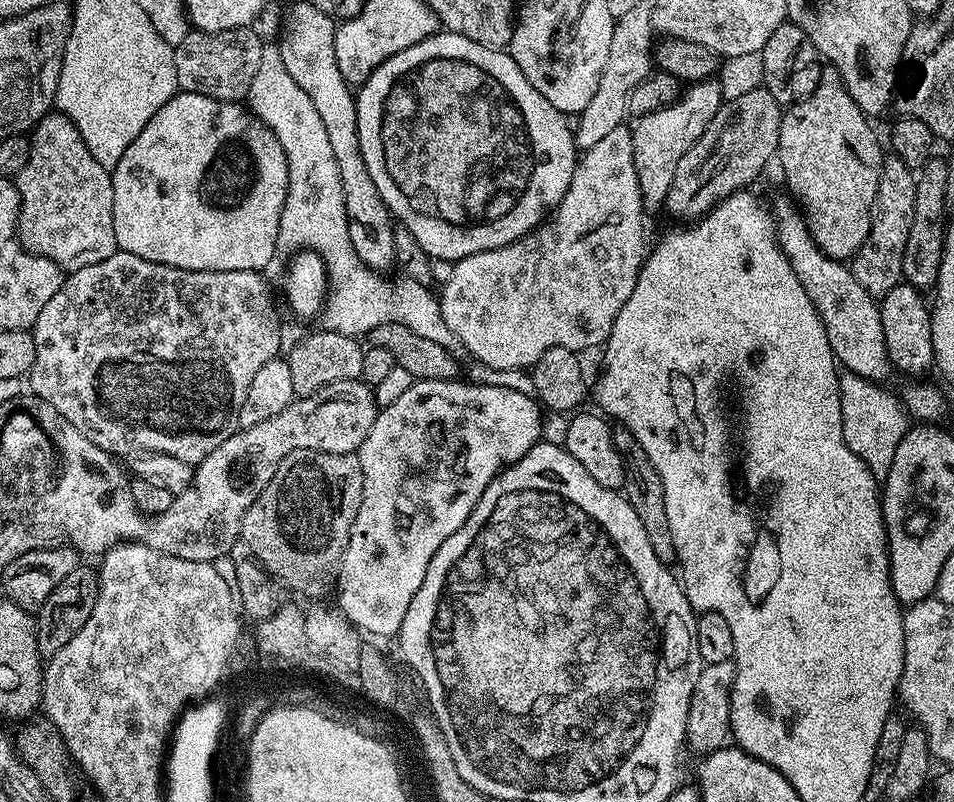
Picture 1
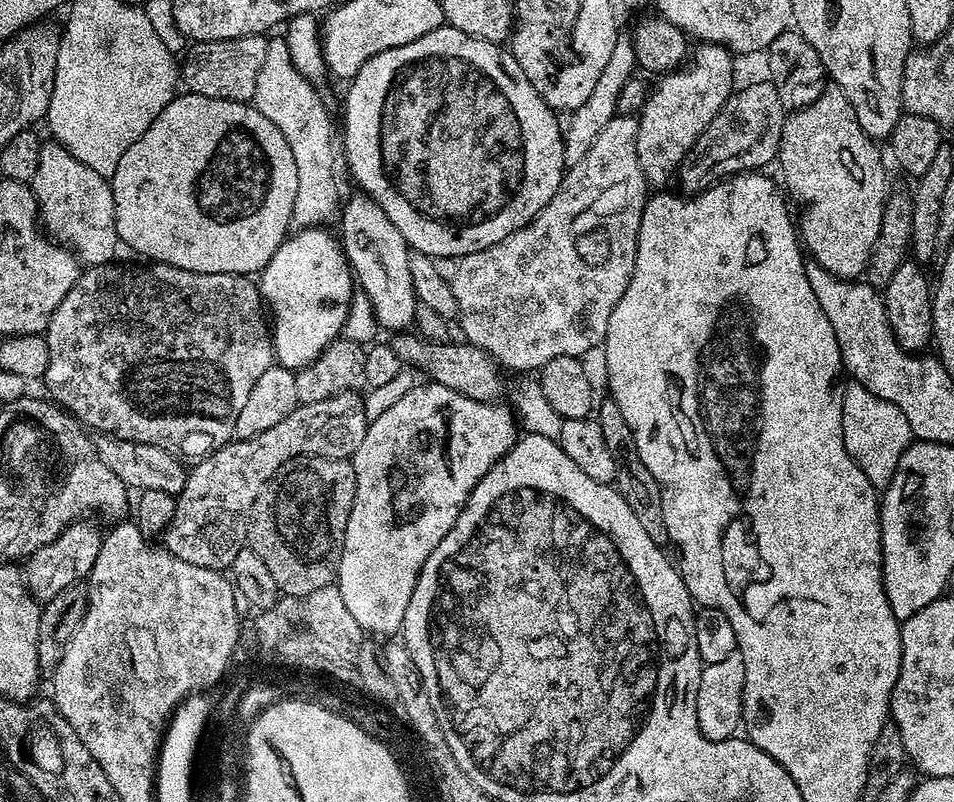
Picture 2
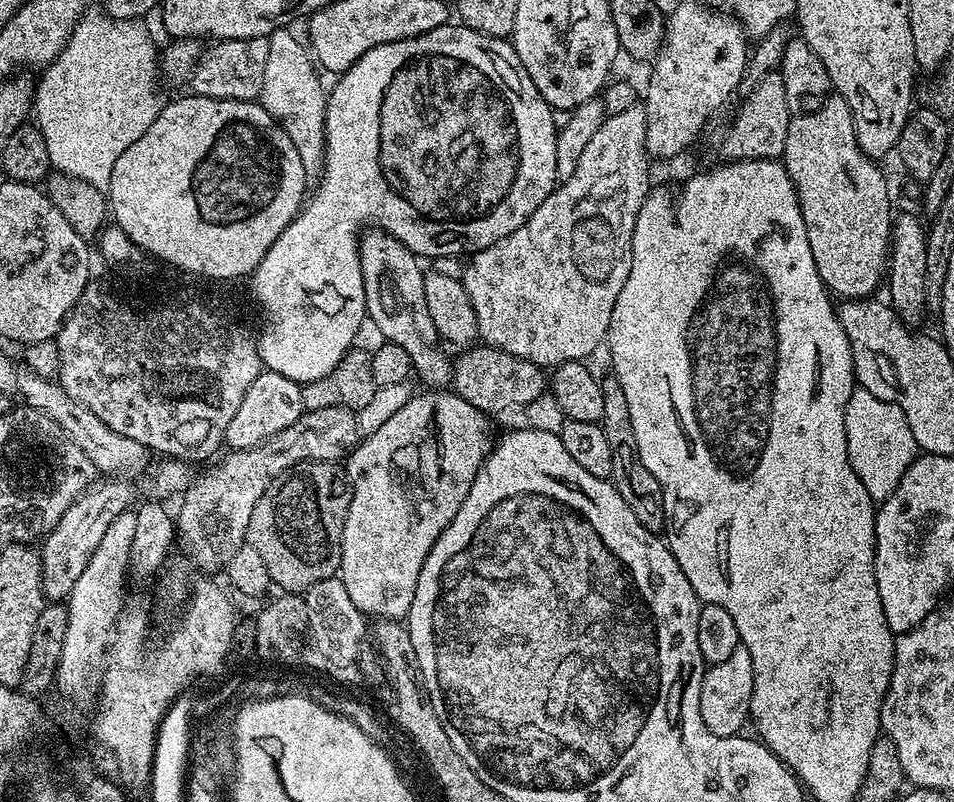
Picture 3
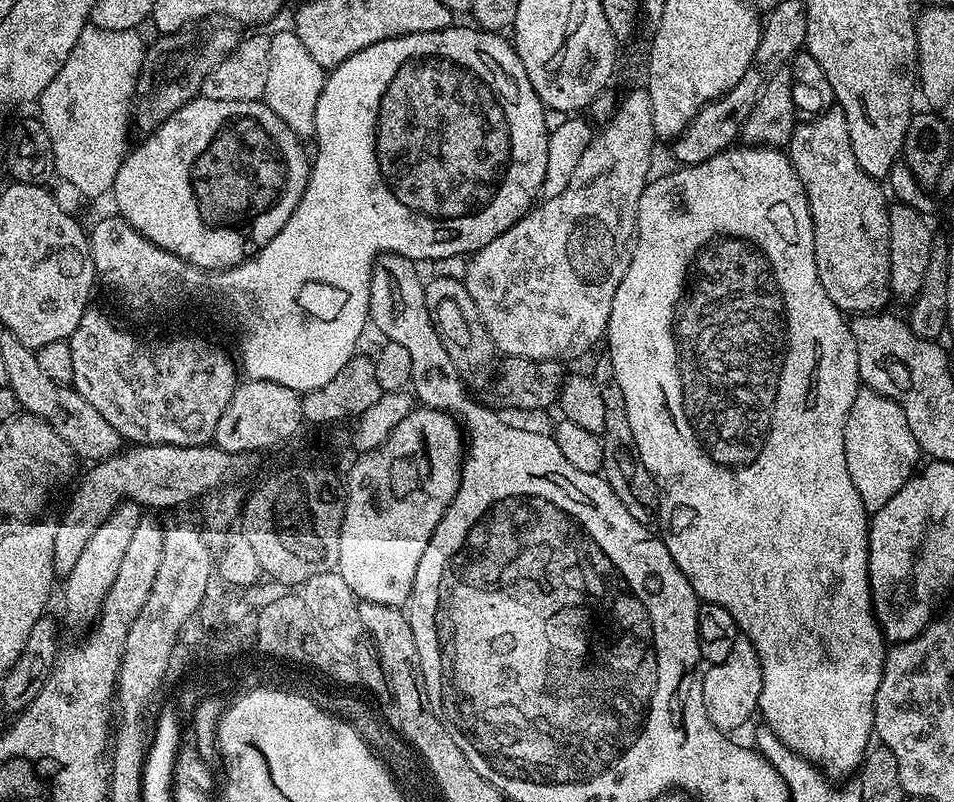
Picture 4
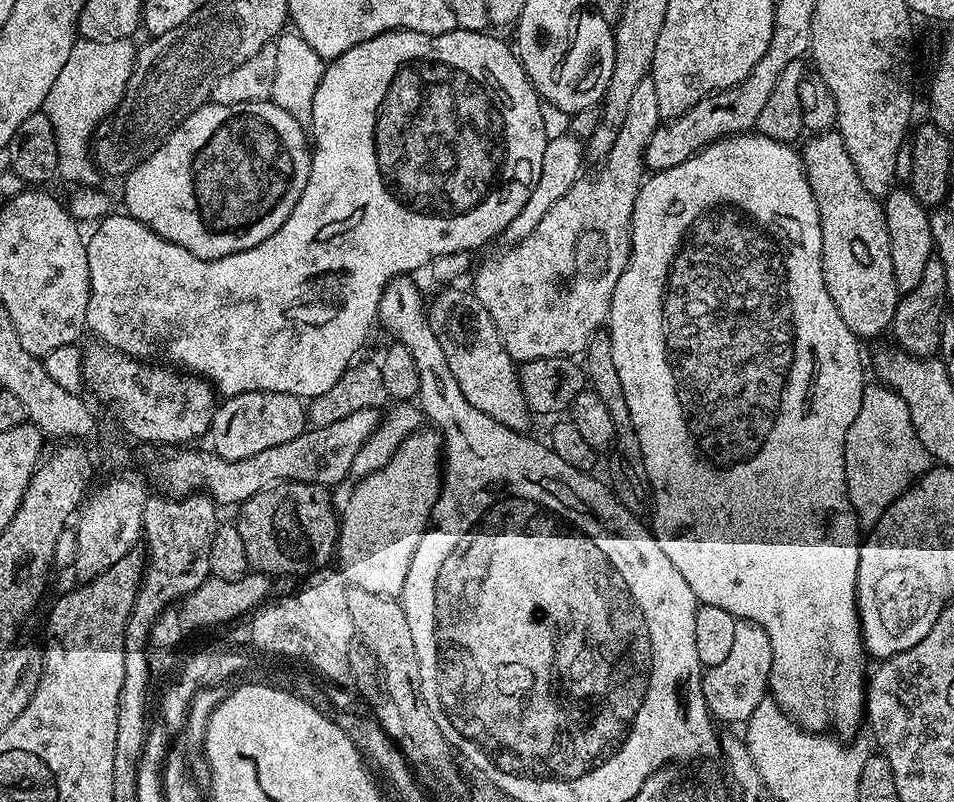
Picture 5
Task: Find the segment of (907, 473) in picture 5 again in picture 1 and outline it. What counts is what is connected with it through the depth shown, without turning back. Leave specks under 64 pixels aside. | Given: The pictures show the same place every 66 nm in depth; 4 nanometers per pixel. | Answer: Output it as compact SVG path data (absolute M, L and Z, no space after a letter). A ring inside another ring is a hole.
M850 371L840 376L842 438L846 438L846 446L850 446L850 450L854 450L878 478L888 475L894 462L894 450L898 450L898 442L902 442L910 427L910 417L901 397L887 392L884 387L883 383L867 380Z

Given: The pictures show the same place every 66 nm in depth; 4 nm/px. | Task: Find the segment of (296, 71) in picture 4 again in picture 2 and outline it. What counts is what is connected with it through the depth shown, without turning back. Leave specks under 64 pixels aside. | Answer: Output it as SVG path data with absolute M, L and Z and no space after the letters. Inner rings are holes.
M269 39L252 100L256 109L282 130L282 138L286 138L294 153L294 166L298 166L298 194L294 194L292 228L296 230L327 225L327 220L337 215L341 199L336 189L338 148L332 145L332 116L316 91L317 85L298 74L298 66L290 59L290 46L286 46L284 39Z

